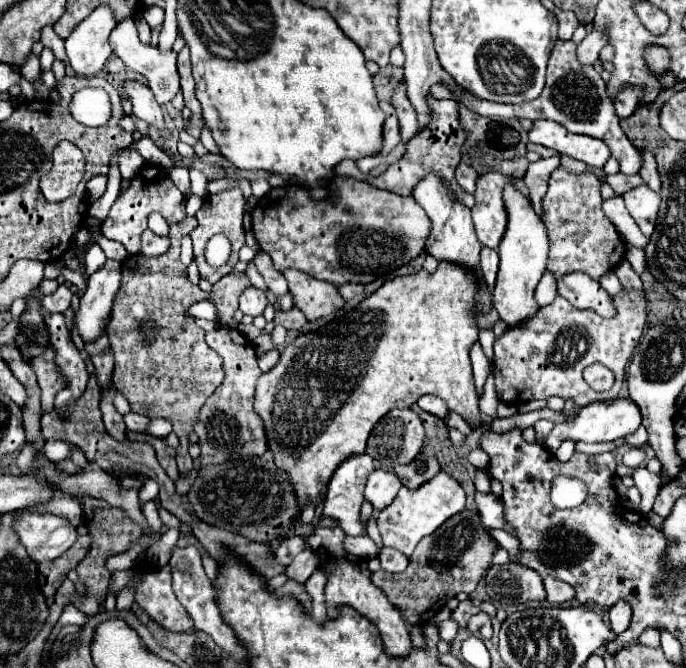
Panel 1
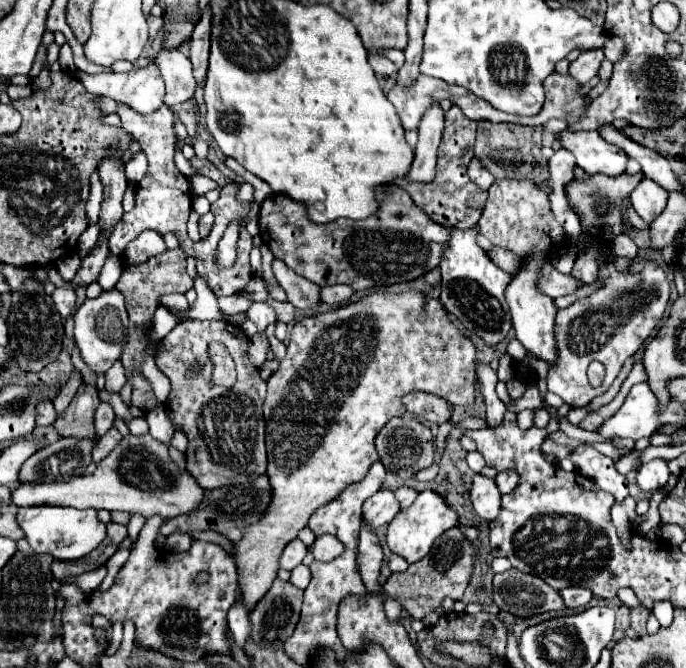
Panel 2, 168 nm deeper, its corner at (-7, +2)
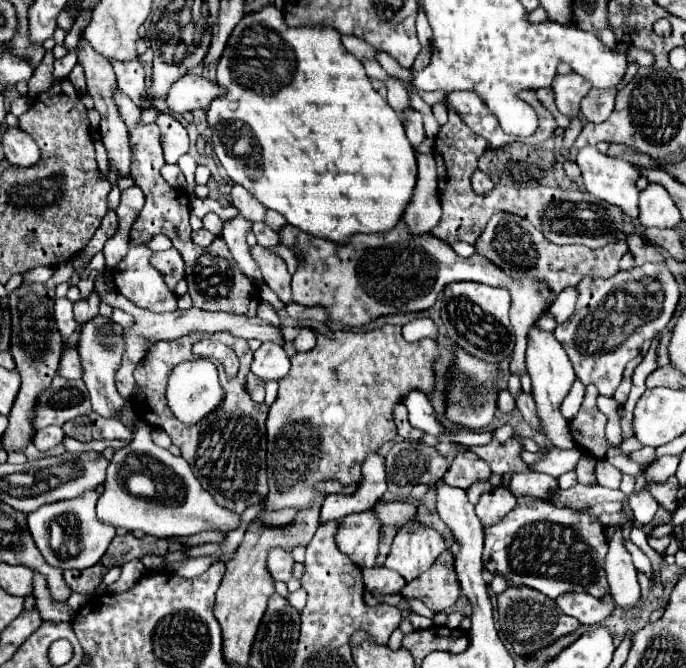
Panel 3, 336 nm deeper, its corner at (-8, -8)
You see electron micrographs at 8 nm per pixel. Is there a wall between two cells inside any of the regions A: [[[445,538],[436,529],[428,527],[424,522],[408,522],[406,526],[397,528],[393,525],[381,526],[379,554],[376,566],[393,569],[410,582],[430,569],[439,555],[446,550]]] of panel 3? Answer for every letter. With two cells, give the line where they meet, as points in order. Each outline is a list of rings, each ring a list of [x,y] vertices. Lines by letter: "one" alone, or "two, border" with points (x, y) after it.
A: two, border (399, 528), (393, 536), (383, 565)

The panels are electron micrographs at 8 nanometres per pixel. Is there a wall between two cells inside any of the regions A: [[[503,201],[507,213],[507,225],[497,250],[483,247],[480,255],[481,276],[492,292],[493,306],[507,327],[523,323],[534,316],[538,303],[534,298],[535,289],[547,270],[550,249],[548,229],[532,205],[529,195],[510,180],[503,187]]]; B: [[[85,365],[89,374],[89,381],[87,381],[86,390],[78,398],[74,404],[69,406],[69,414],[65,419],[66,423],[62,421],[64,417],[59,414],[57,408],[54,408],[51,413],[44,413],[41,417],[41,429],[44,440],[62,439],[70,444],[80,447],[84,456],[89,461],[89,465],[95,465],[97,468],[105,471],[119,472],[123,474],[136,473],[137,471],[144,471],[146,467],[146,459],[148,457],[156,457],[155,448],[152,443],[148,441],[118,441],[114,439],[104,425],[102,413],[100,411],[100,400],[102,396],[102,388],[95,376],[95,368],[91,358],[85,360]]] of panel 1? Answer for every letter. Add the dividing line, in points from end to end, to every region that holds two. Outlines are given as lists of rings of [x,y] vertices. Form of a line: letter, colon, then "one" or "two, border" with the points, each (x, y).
A: two, border (497, 249), (498, 268), (492, 292)
B: one

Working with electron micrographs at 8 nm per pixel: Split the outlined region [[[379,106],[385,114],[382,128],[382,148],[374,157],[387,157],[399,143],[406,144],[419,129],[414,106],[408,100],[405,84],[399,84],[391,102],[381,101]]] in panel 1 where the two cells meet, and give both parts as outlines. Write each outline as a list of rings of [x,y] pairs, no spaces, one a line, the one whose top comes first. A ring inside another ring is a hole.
[[[399,84],[391,97],[391,105],[394,106],[400,127],[401,142],[406,144],[419,129],[417,114],[414,106],[408,100],[405,84]]]
[[[381,101],[379,102],[379,106],[385,114],[382,128],[382,148],[373,155],[374,157],[387,157],[401,143],[400,127],[394,106],[391,105],[391,102]]]

